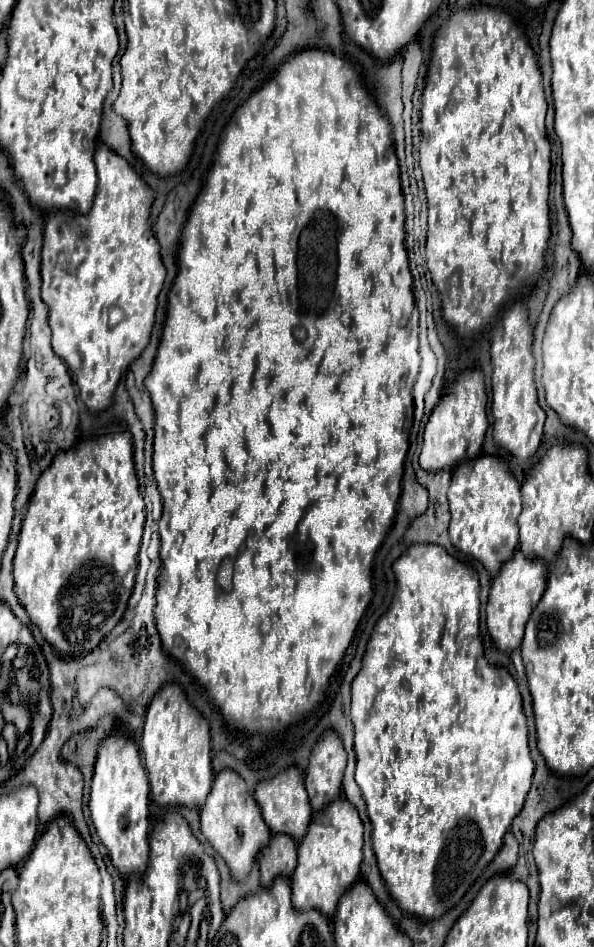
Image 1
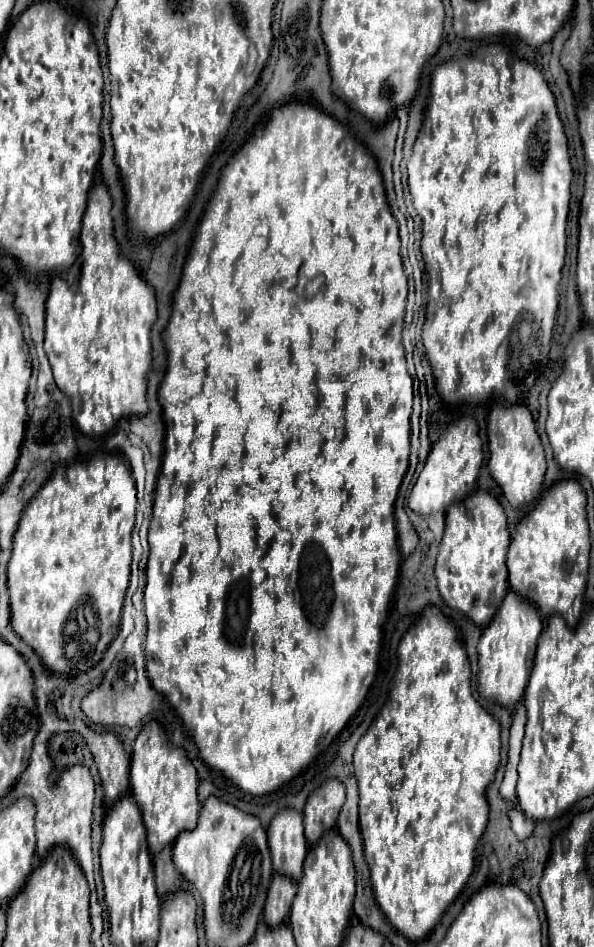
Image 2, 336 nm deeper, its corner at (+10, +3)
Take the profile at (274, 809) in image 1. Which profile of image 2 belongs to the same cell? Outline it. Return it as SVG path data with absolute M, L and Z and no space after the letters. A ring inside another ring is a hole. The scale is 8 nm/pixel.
M295 809L279 811L267 829L267 841L275 873L299 881L303 875L303 861L309 851L303 835L303 815Z

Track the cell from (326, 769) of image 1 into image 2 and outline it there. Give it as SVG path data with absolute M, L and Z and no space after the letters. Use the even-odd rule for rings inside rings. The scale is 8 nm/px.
M325 781L317 791L307 799L303 817L305 817L305 837L309 845L315 845L325 831L333 829L339 817L339 811L345 803L345 789L341 781Z

